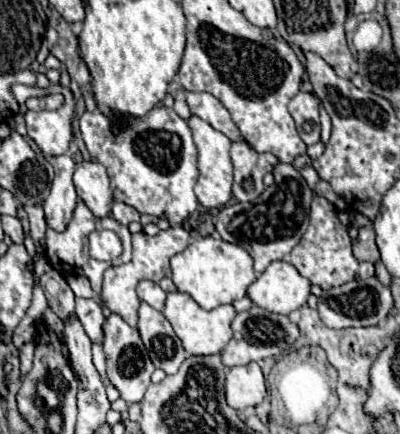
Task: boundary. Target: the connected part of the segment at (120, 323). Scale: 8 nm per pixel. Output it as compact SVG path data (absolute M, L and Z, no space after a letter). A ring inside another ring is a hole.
M111 313L109 319L105 321L103 349L105 349L105 357L107 357L107 375L109 375L111 383L117 387L117 391L121 393L121 399L125 399L127 405L141 403L145 389L151 385L151 373L155 371L155 367L145 351L145 345L141 343L139 331L135 327L127 325L119 315Z

